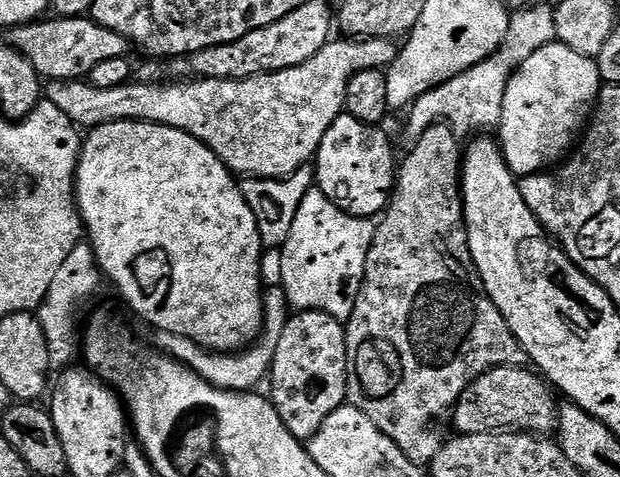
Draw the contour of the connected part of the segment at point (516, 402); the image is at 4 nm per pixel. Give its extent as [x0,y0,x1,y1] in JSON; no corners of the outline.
[452,366,559,436]

